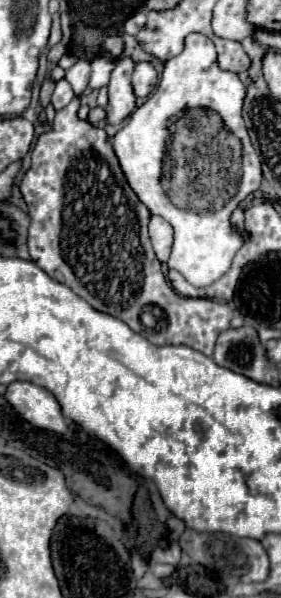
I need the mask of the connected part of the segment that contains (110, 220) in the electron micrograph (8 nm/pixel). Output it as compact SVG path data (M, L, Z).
M75 97L65 109L57 111L55 121L53 121L53 125L51 125L53 131L47 131L47 133L43 133L43 135L39 137L35 149L31 151L31 161L33 161L33 163L31 163L31 169L25 173L25 177L23 177L21 185L19 185L19 189L21 189L21 193L23 193L23 199L25 199L25 203L27 203L27 207L29 207L29 213L31 213L31 227L29 227L29 231L31 231L31 241L29 241L29 255L31 255L31 259L33 259L51 279L65 283L69 289L73 289L79 297L83 297L83 299L85 299L91 307L95 307L97 311L109 313L109 315L113 315L113 317L125 321L135 333L149 337L149 341L151 341L153 345L187 345L187 347L195 349L195 351L199 351L199 353L211 357L211 355L213 355L215 341L217 341L217 335L229 327L229 321L231 321L231 317L233 317L231 307L229 307L227 303L215 303L215 301L211 301L211 299L191 299L191 297L177 295L177 293L171 289L169 281L165 283L165 275L163 275L163 271L161 271L161 263L157 261L157 257L155 257L155 253L153 253L153 247L151 247L151 239L149 239L149 235L147 235L147 225L149 225L149 217L151 217L151 215L149 215L149 209L137 199L137 195L135 195L135 193L131 191L131 187L127 185L127 179L125 179L123 173L121 173L121 167L119 167L117 157L115 157L115 153L113 153L113 149L111 149L111 143L107 141L105 131L99 129L99 127L93 127L89 121L77 119L77 109L79 109L79 97Z

